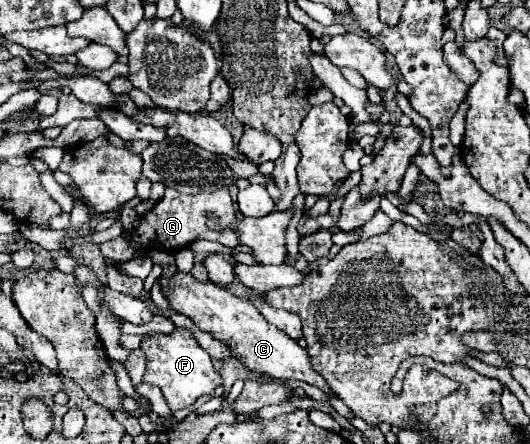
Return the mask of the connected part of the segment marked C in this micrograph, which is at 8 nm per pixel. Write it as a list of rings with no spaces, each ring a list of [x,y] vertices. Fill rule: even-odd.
[[[177,271],[175,277],[171,277],[171,279],[161,279],[161,287],[169,287],[169,293],[165,293],[165,297],[169,299],[171,309],[191,317],[195,321],[195,325],[199,329],[211,333],[213,339],[229,343],[233,357],[241,357],[245,367],[249,367],[253,371],[269,373],[275,379],[305,381],[309,385],[319,387],[321,391],[325,391],[329,395],[335,395],[331,391],[331,387],[327,385],[327,381],[323,379],[323,375],[311,365],[309,353],[303,347],[299,347],[299,343],[295,339],[287,337],[281,329],[275,329],[275,325],[267,323],[249,301],[237,299],[231,291],[227,291],[211,281],[201,283],[195,277],[191,277],[189,273],[181,273],[181,271]]]

